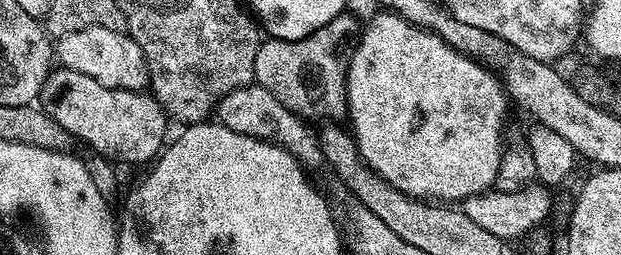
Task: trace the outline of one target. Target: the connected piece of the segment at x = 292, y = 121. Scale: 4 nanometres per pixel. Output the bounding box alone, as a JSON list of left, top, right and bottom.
[216,84,323,167]

